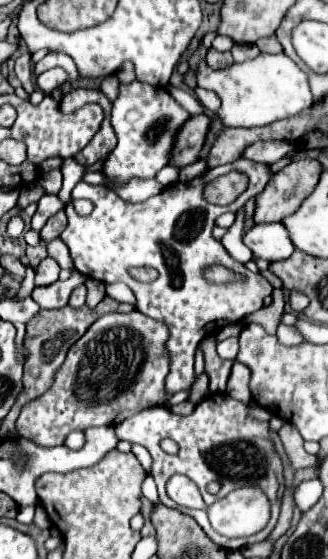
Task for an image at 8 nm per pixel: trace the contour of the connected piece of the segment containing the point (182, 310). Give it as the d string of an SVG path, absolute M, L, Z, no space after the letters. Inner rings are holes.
M238 158L230 164L222 164L222 166L216 166L216 168L208 168L206 172L202 172L200 176L196 176L194 180L186 182L186 184L172 184L168 188L164 188L160 194L144 200L144 202L138 202L138 204L132 204L132 202L124 202L116 192L104 188L104 186L92 186L92 184L86 184L86 182L78 182L76 188L72 190L72 198L70 202L66 204L66 216L68 216L68 226L66 230L60 234L62 242L68 246L70 250L70 256L72 256L72 262L74 262L74 268L78 272L82 272L84 276L88 278L94 278L94 280L100 280L100 282L124 282L132 288L132 292L136 294L138 298L138 310L154 320L160 320L168 326L170 330L170 336L166 340L166 350L168 350L168 356L170 356L170 372L166 376L166 382L164 382L164 390L168 394L176 394L180 390L188 390L194 382L194 352L196 352L196 346L210 334L218 332L220 328L224 328L226 324L234 324L238 320L242 320L246 314L252 314L256 310L260 310L264 306L264 298L272 294L272 286L270 282L260 276L260 274L252 274L250 270L244 268L244 264L232 260L228 256L228 252L224 250L224 246L212 238L212 228L214 228L214 220L224 214L224 212L238 212L242 208L242 204L246 204L250 198L254 198L256 194L260 194L264 190L264 186L268 184L268 180L272 178L272 170L268 164L264 162L254 162L254 160L246 160L246 158ZM230 170L240 170L240 172L246 172L248 178L250 178L250 184L246 188L244 194L238 196L236 202L232 202L230 206L214 206L214 204L208 204L204 198L202 198L202 192L204 192L204 184L206 182L212 182L214 178L230 172ZM78 198L88 198L94 202L94 212L90 216L78 216L76 210L74 210L74 200ZM128 266L152 266L158 270L158 278L154 282L138 282L134 280L130 274L128 274ZM208 266L224 266L228 270L234 270L234 272L240 272L244 276L244 280L240 282L228 282L228 284L216 284L216 282L208 282L204 278L204 268Z

